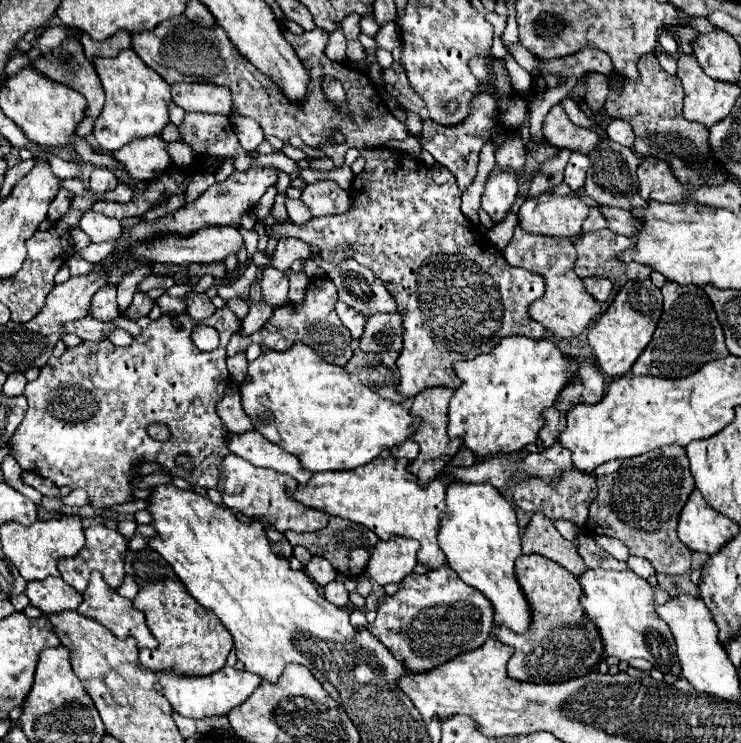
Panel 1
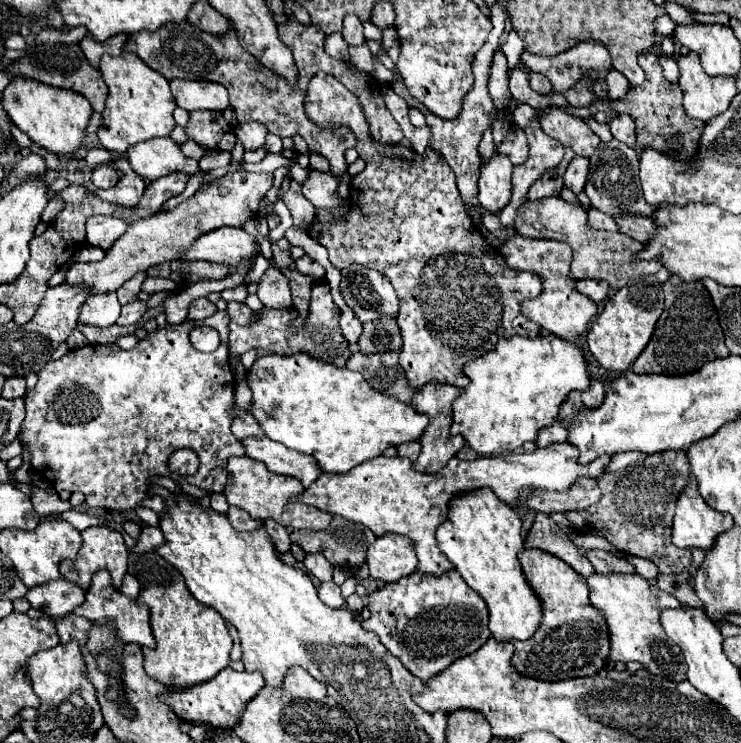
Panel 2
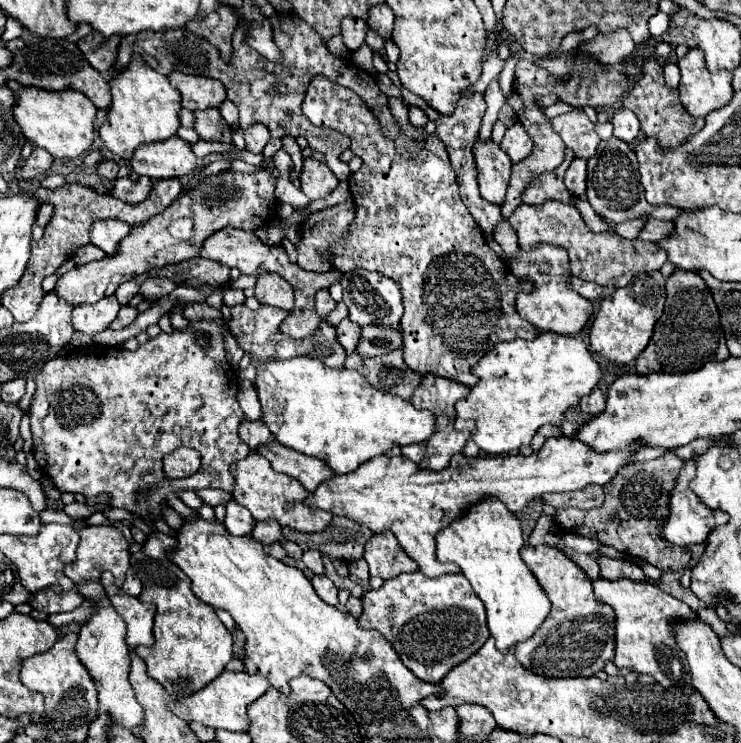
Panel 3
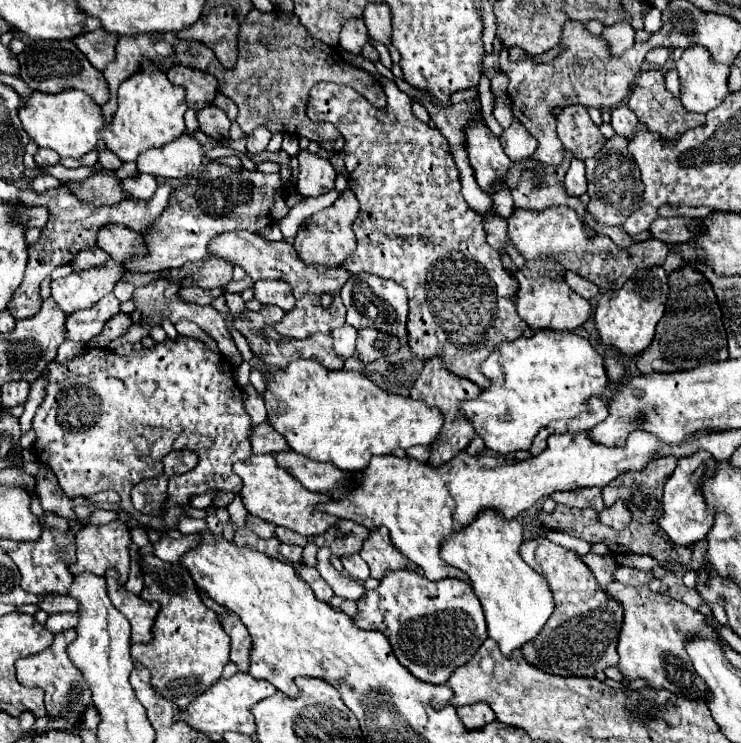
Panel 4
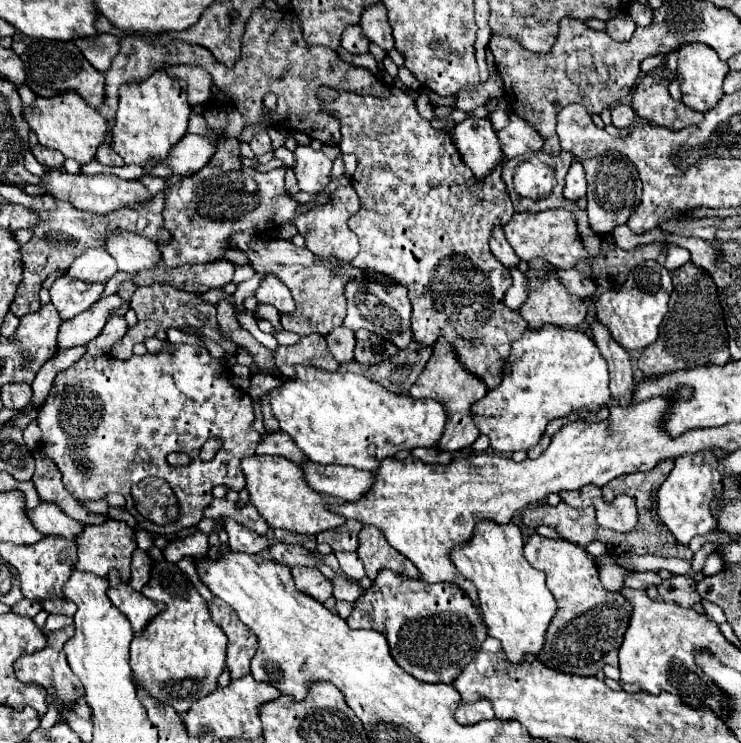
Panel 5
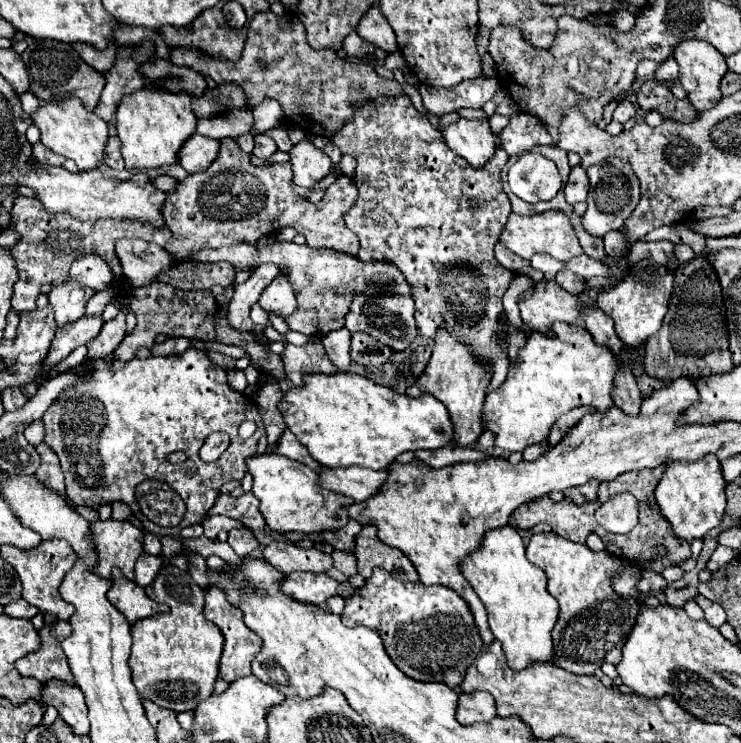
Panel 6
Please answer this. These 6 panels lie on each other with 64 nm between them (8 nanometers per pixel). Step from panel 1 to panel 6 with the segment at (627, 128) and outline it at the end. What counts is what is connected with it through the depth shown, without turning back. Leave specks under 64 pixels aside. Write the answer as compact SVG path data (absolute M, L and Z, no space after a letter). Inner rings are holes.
M624 98L624 100L620 100L620 104L618 104L618 108L614 110L614 120L618 120L618 122L626 122L626 120L630 120L630 118L634 118L636 116L636 108L634 108L634 104L628 100L628 98Z

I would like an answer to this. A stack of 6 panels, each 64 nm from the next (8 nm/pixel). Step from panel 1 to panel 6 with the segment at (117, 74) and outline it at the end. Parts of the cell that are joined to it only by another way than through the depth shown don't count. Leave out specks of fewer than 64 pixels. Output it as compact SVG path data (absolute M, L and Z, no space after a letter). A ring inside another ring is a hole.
M140 90L118 108L116 130L122 142L122 156L128 172L146 172L162 166L178 164L178 154L186 140L196 134L198 118L192 112L192 96L188 92L170 94L164 90Z

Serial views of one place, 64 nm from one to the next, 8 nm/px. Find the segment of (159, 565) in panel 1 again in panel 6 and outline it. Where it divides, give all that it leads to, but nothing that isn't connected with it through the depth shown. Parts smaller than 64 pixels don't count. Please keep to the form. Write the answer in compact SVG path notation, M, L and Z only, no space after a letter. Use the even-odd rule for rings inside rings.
M166 564L152 586L146 586L146 592L156 602L166 602L170 608L166 614L156 614L150 618L142 618L132 624L132 656L130 656L130 670L134 686L140 698L150 700L162 708L172 708L174 712L184 712L196 708L204 698L212 694L214 682L218 678L218 660L222 654L222 632L216 624L208 622L202 614L204 608L204 592L202 588L190 578L188 572L180 570L174 564Z

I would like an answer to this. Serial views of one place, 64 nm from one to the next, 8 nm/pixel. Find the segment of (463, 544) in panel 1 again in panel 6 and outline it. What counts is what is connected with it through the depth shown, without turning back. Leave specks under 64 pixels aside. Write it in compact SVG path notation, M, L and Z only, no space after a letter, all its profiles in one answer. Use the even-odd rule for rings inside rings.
M512 526L490 530L478 552L466 556L460 564L464 578L486 606L488 624L496 640L502 642L508 666L522 670L528 662L554 658L552 630L558 620L558 602L546 592L546 576L526 558L520 534Z

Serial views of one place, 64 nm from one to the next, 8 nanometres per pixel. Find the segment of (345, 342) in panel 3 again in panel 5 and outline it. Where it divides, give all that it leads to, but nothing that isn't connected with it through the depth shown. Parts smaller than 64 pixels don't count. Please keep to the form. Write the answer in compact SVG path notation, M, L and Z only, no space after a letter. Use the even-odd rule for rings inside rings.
M340 326L336 330L332 330L328 336L326 336L326 342L328 342L328 350L330 354L334 356L334 360L344 366L348 364L354 356L352 356L352 350L354 350L354 332Z

